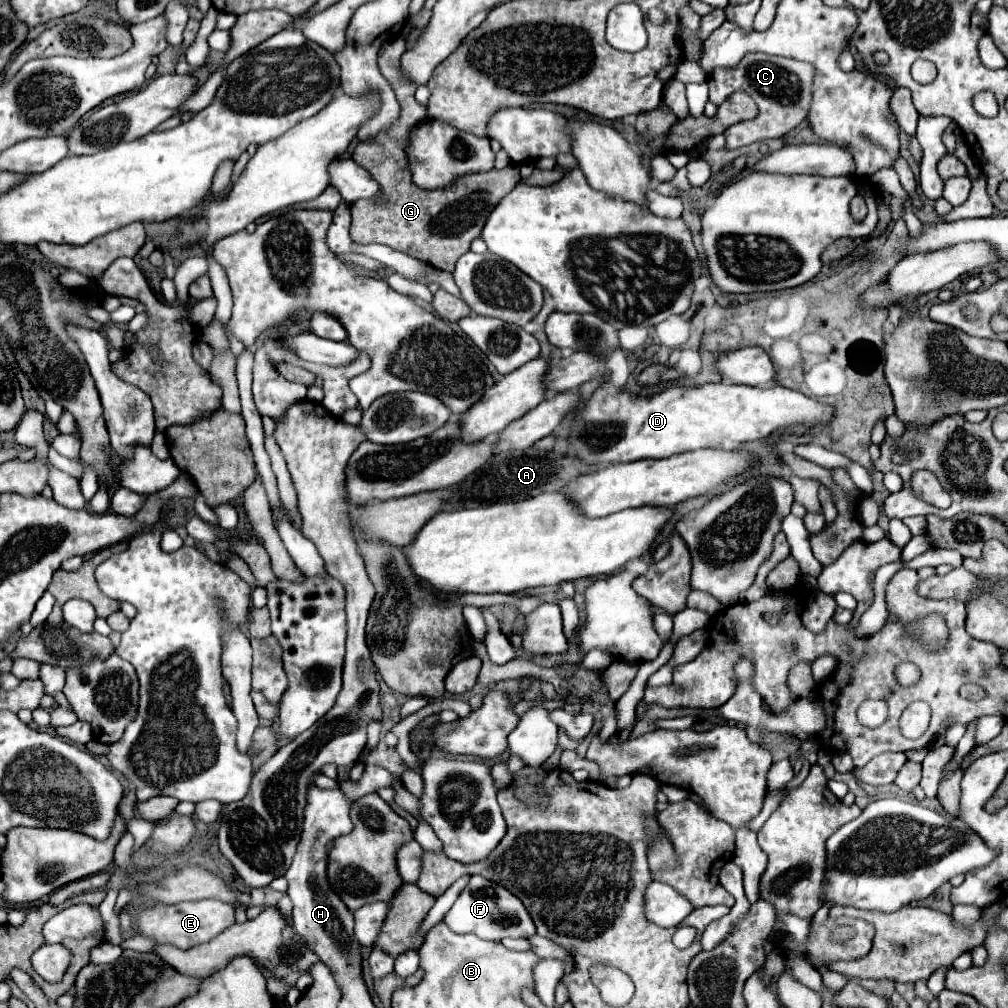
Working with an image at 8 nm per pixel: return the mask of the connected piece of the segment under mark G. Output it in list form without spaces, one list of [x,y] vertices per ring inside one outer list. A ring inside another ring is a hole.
[[[402,36],[382,44],[378,54],[378,66],[382,76],[392,84],[398,104],[400,116],[386,130],[376,134],[372,140],[358,142],[354,148],[352,160],[366,168],[370,176],[380,184],[380,200],[356,200],[352,210],[352,226],[350,238],[358,244],[386,244],[394,250],[400,250],[412,258],[418,258],[438,270],[452,272],[456,260],[470,250],[470,242],[480,236],[482,224],[486,216],[498,204],[506,192],[510,192],[520,182],[520,172],[516,164],[508,164],[502,170],[490,172],[472,172],[456,178],[448,188],[426,190],[418,188],[412,182],[412,172],[408,166],[408,144],[410,144],[410,128],[418,124],[418,120],[426,118],[426,106],[420,106],[414,100],[416,84],[408,82],[400,72],[400,56],[406,50],[406,40]]]

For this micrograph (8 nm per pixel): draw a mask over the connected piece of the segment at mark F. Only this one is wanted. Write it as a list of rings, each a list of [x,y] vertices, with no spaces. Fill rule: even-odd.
[[[472,876],[470,882],[460,892],[454,906],[446,912],[444,922],[450,926],[450,930],[458,934],[476,934],[482,940],[502,940],[502,938],[532,938],[536,934],[534,922],[522,902],[506,892],[500,884],[488,882],[482,876]]]

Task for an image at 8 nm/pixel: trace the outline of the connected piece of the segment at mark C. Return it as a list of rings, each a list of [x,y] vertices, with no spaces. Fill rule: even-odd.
[[[750,54],[738,64],[738,68],[730,68],[730,72],[712,72],[708,76],[710,86],[710,102],[720,106],[730,94],[744,90],[752,96],[752,100],[758,104],[758,118],[736,124],[736,128],[730,128],[724,132],[726,148],[734,150],[740,146],[748,146],[760,140],[768,138],[782,138],[790,130],[794,130],[810,112],[812,102],[812,82],[814,82],[816,68],[808,62],[790,60],[790,58],[778,58],[768,54]]]

